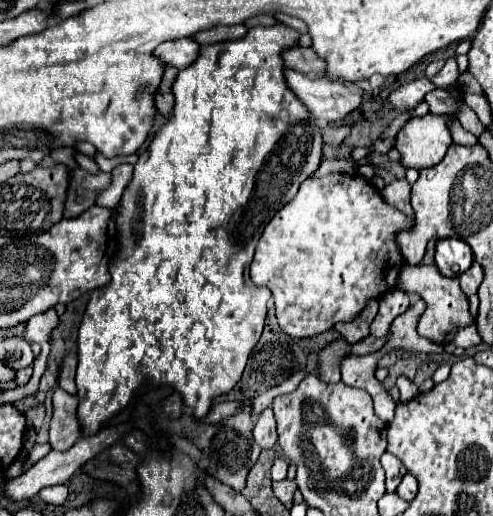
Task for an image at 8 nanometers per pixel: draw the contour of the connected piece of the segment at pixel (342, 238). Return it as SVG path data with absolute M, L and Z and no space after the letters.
M330 173L330 175L326 175L326 177L312 177L312 179L308 179L308 181L304 181L304 183L300 185L300 191L296 193L296 197L294 197L288 205L284 205L284 207L274 215L274 219L266 225L266 229L264 229L260 241L258 241L254 261L252 261L252 265L250 265L250 279L252 279L256 285L266 285L266 287L272 291L274 305L276 305L278 325L280 325L280 329L282 329L286 335L296 337L296 339L314 337L314 335L318 335L318 333L330 331L336 323L342 323L342 321L344 321L344 323L350 323L350 321L354 321L354 319L362 313L362 309L366 307L366 303L368 303L370 299L380 299L384 293L388 293L388 291L392 291L392 289L396 287L396 283L398 283L398 273L400 273L400 269L402 269L402 265L404 265L404 257L402 257L402 251L400 251L400 247L398 247L398 243L396 243L396 235L398 235L400 231L410 231L412 227L414 227L414 219L408 217L408 215L404 215L404 213L400 213L396 207L388 205L388 203L382 199L380 191L378 191L368 179L364 181L362 175Z

